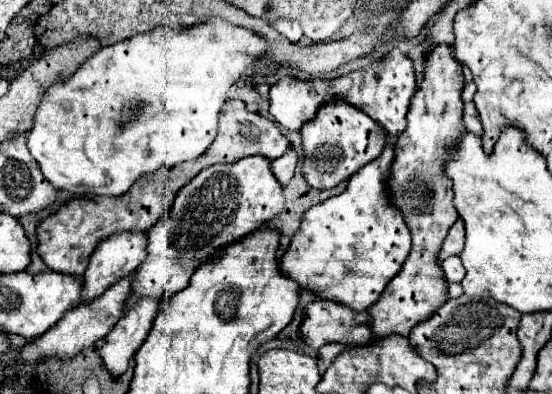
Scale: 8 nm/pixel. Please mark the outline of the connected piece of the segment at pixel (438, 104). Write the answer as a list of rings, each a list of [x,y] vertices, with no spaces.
[[[445,45],[435,47],[427,55],[423,75],[425,79],[411,99],[411,107],[407,113],[407,129],[399,135],[395,143],[395,157],[387,181],[389,201],[403,213],[403,219],[413,235],[413,247],[403,263],[403,269],[391,279],[379,301],[367,309],[373,341],[385,339],[389,335],[409,337],[411,329],[427,321],[431,313],[435,313],[449,297],[447,281],[435,257],[439,253],[443,237],[459,215],[453,205],[451,181],[443,171],[443,163],[447,161],[447,153],[453,149],[451,145],[457,145],[463,137],[463,99],[473,99],[475,85],[465,84],[461,65],[455,63],[453,49]]]

